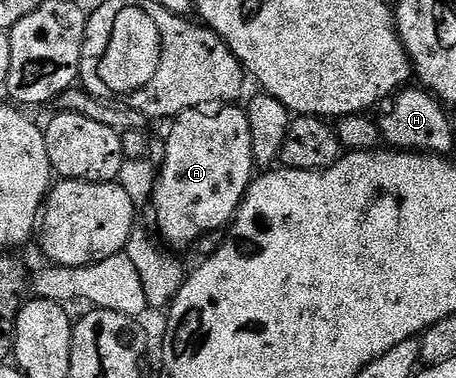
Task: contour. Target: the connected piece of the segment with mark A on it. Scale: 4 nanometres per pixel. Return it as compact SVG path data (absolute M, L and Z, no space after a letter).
M234 103L223 104L218 114L189 109L173 118L174 126L166 137L166 154L156 173L152 198L157 236L167 246L190 245L205 233L225 230L242 206L246 188L256 176L256 164L247 110L238 107Z

